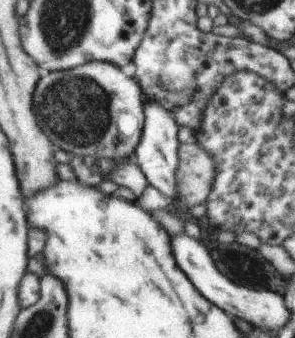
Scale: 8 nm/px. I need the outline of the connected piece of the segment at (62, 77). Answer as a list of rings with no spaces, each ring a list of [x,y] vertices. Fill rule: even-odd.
[[[92,61],[70,70],[50,72],[40,79],[35,92],[35,113],[55,148],[93,159],[126,159],[134,155],[145,127],[143,88],[130,70],[123,70],[108,61]]]

